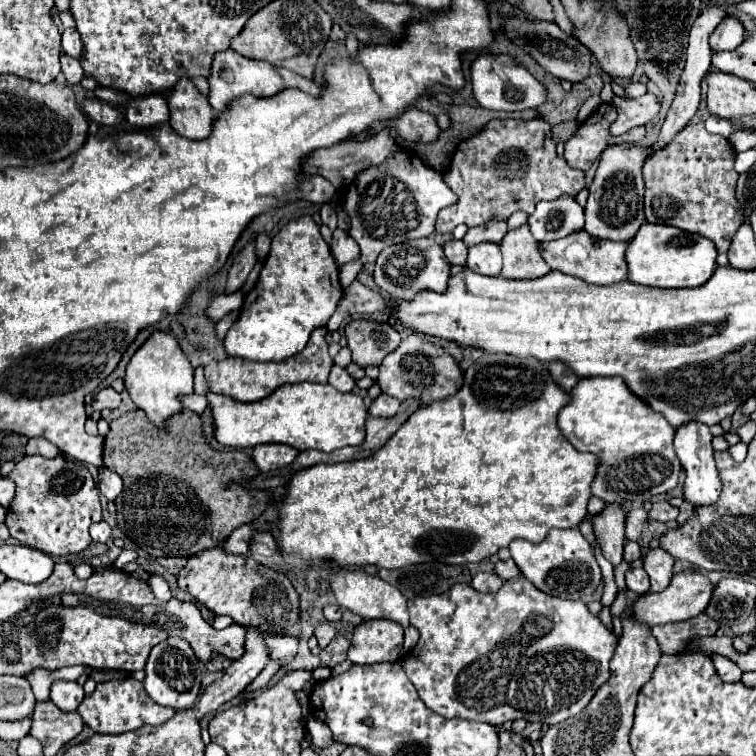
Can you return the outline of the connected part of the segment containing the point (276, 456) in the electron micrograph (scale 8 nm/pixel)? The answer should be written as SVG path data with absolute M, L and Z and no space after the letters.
M259 444L253 448L253 460L261 472L289 466L297 458L297 450L287 444Z

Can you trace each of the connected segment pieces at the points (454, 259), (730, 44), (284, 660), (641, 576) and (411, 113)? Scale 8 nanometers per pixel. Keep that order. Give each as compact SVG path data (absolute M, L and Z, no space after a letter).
M449 240L443 244L443 250L445 250L445 256L451 264L459 264L459 266L465 266L465 260L467 260L467 246L463 240Z
M733 16L723 18L723 22L709 36L709 46L713 52L717 50L735 50L745 40L745 30L741 22Z
M277 634L267 638L267 648L273 660L279 660L281 664L289 664L297 654L297 638L287 634Z
M633 568L625 574L627 578L627 588L635 594L645 594L649 590L649 576L645 574L643 568Z
M409 108L401 118L395 120L395 124L397 124L397 132L401 138L423 142L423 144L435 142L441 132L435 116L417 108Z

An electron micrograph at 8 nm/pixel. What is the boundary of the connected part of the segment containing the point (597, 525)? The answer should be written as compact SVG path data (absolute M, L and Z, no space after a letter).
M605 504L605 508L591 518L595 530L595 544L613 566L619 566L623 562L625 520L627 512L617 504Z

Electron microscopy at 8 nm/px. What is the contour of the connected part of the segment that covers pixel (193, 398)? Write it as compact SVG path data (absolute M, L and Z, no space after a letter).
M189 394L189 396L183 398L183 402L185 402L185 408L187 408L187 410L193 410L193 412L197 412L197 414L203 414L205 408L207 408L207 398L205 398L205 396Z

